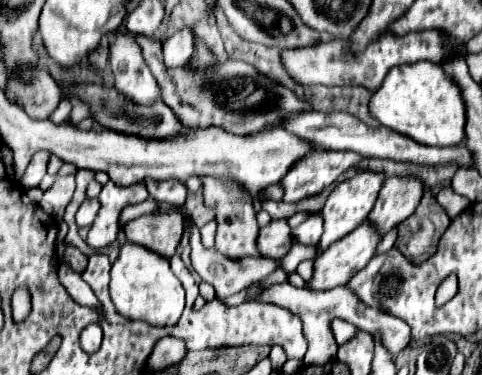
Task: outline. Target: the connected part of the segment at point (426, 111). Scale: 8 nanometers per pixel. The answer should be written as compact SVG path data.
M420 60L390 68L380 88L372 92L368 110L382 126L426 146L456 146L464 140L466 108L460 98L460 88L434 62Z

